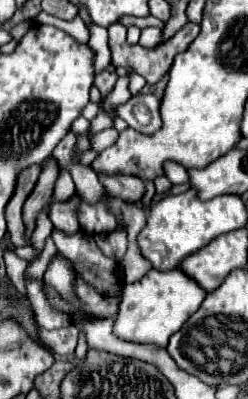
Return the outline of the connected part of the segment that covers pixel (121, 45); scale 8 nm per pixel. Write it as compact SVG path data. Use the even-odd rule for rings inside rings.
M188 22L184 30L180 30L170 42L164 42L156 48L140 48L130 46L126 42L126 28L124 24L112 24L108 26L108 46L112 52L112 64L124 66L128 70L134 70L136 74L144 76L148 84L156 84L172 66L174 56L188 48L188 44L198 36L200 26L194 22Z

